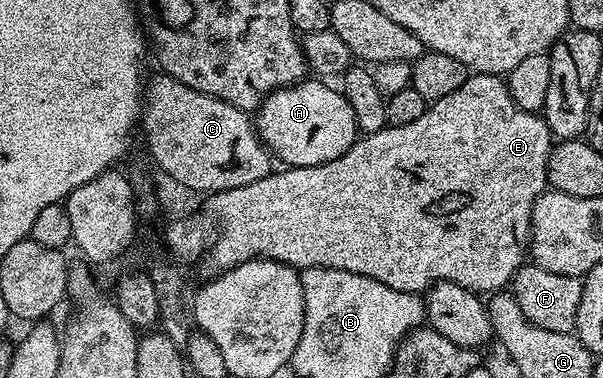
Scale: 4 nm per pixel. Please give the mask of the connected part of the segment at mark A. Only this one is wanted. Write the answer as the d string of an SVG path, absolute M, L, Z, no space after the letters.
M309 76L293 83L292 86L280 86L277 90L272 90L257 107L255 111L257 134L278 163L281 161L286 167L314 166L327 160L339 160L339 156L343 156L343 152L347 152L347 148L351 148L357 141L359 131L355 124L355 112L344 93L333 86L336 85Z

